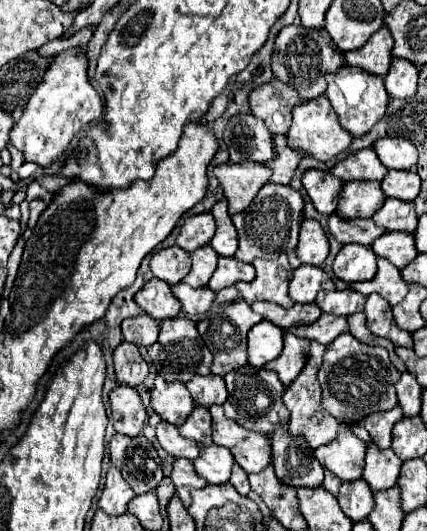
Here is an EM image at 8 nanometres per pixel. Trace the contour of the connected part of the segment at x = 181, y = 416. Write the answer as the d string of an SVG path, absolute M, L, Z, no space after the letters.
M157 375L151 393L151 407L157 415L161 415L163 421L169 421L179 427L181 423L185 423L195 403L183 383L167 383Z

